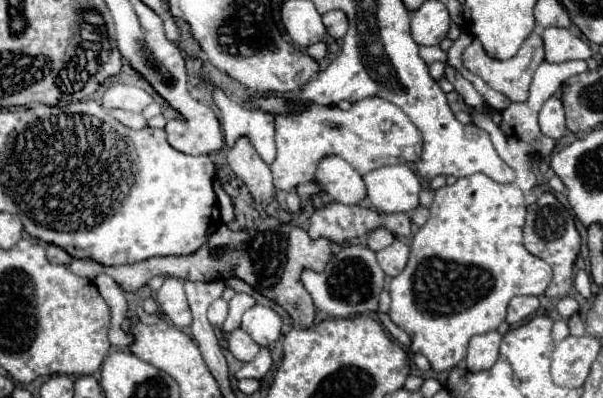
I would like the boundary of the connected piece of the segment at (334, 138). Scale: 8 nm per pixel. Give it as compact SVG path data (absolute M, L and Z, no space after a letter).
M281 96L251 98L249 104L257 106L263 112L271 112L275 118L277 158L271 164L271 172L277 190L291 190L299 184L309 184L311 174L315 174L319 162L325 156L341 156L361 176L381 166L417 162L421 156L421 132L413 126L401 108L377 96L363 98L349 110L341 110L337 106L307 104L301 112L295 112L293 102Z

